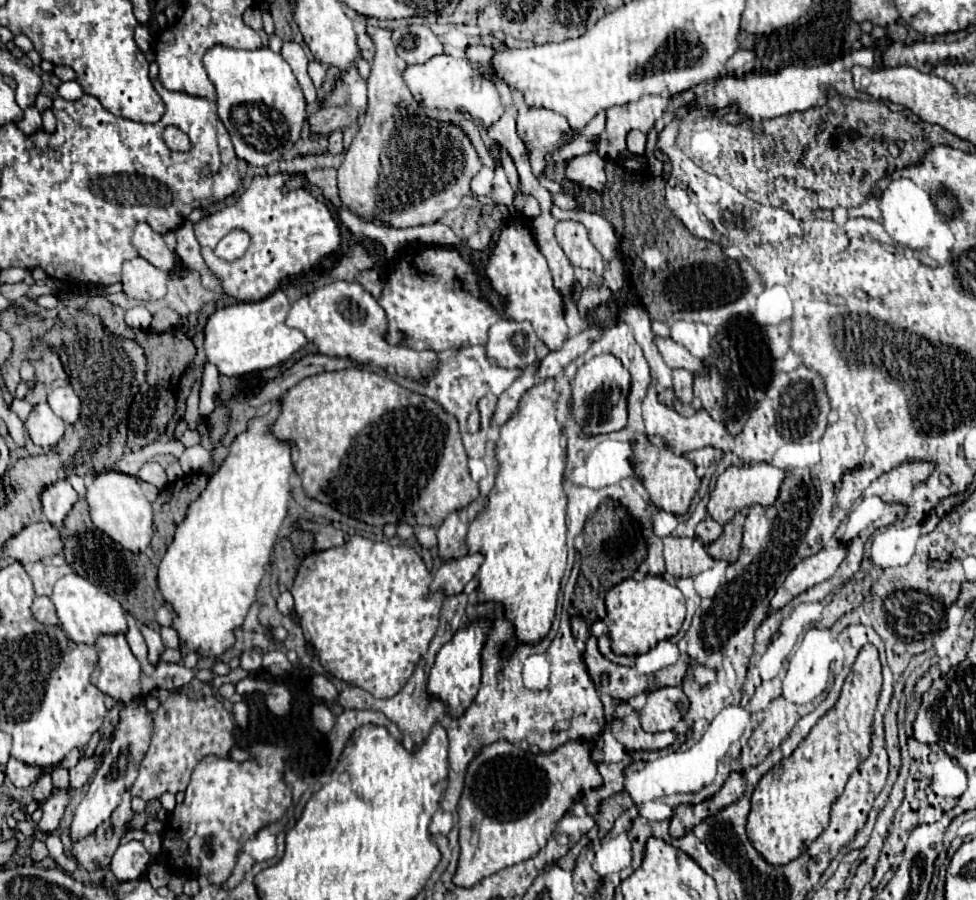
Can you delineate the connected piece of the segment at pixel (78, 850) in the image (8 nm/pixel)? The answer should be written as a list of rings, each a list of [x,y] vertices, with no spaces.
[[[126,790],[122,794],[120,804],[110,814],[110,818],[104,820],[96,828],[96,832],[92,836],[88,836],[88,838],[78,840],[78,842],[72,844],[70,854],[88,872],[94,872],[94,870],[104,868],[104,866],[110,864],[110,858],[116,852],[116,848],[120,844],[120,838],[124,836],[124,828],[126,828],[128,820],[132,818],[130,800],[132,800],[132,794],[130,794],[130,790]]]

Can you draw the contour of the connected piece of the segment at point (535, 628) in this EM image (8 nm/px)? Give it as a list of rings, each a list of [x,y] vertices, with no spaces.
[[[554,378],[536,382],[524,392],[518,404],[518,412],[500,426],[500,438],[496,442],[496,484],[488,494],[488,502],[480,516],[476,516],[468,526],[468,552],[484,554],[484,564],[480,566],[476,578],[480,582],[480,600],[496,600],[504,604],[506,618],[514,624],[516,636],[508,642],[504,654],[516,646],[516,642],[538,642],[550,630],[556,612],[556,598],[560,590],[560,580],[566,568],[566,492],[562,488],[562,476],[566,468],[566,450],[562,446],[562,428],[554,416],[554,406],[558,400]]]

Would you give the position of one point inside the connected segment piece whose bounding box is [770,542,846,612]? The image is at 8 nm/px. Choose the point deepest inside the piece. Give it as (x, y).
(817, 568)

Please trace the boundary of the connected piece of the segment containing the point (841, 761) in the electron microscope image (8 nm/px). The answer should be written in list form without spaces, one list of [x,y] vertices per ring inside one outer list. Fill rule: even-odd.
[[[864,646],[844,680],[836,706],[816,722],[808,738],[784,762],[768,770],[756,784],[750,798],[746,832],[766,862],[776,866],[788,864],[828,828],[832,802],[842,794],[850,774],[870,754],[872,718],[880,688],[882,670],[878,650]]]

